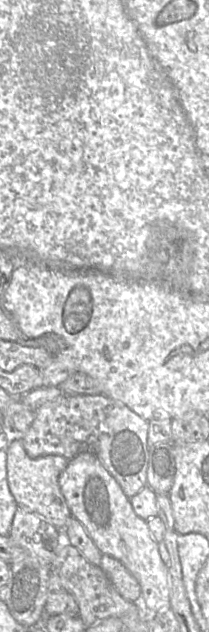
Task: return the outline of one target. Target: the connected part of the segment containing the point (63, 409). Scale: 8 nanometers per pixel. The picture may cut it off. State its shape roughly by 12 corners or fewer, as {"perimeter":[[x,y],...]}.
{"perimeter":[[102,394],[38,408],[32,458],[93,453],[131,498],[149,421]]}

